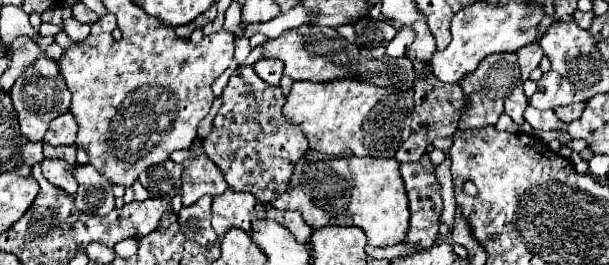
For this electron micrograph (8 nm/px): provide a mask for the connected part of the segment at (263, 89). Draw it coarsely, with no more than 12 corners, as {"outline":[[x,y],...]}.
{"outline":[[248,65],[204,155],[236,191],[282,195],[308,151],[286,97]]}

